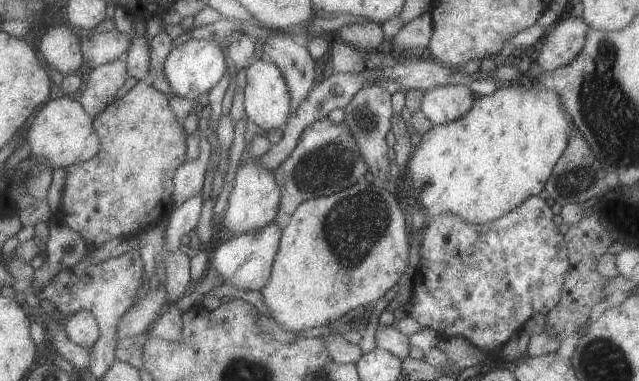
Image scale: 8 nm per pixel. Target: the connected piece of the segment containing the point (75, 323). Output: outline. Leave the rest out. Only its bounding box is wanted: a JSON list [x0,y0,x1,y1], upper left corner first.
[67,311,103,348]

